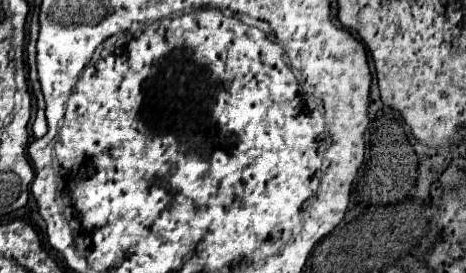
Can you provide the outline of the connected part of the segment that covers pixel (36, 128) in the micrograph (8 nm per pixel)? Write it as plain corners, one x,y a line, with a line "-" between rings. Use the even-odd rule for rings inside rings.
36,85
36,99
38,99
38,115
36,115
36,119
34,119
34,123
32,123
32,135
34,137
42,137
44,133
46,133
46,119
44,119
44,101
42,101
42,97
40,97
40,91
38,91
38,85

